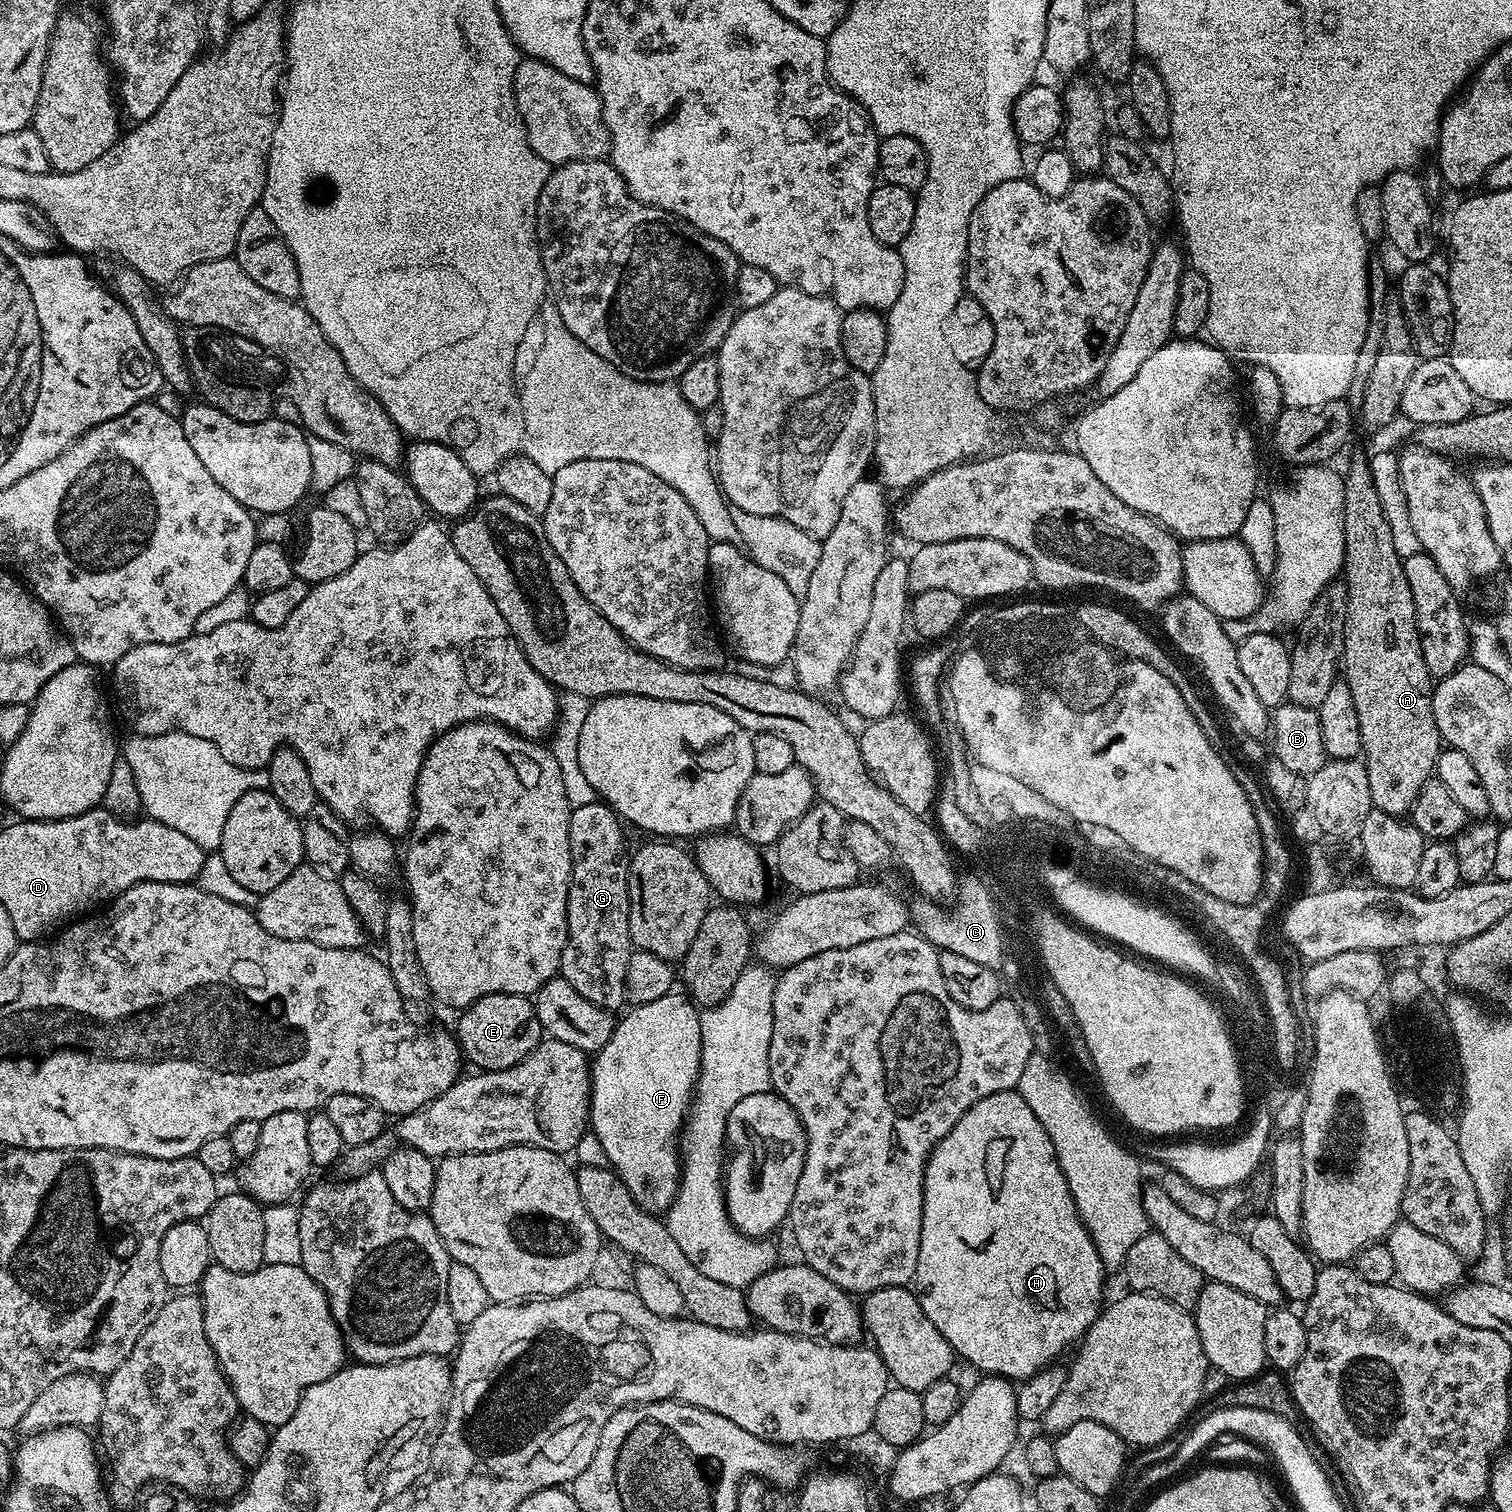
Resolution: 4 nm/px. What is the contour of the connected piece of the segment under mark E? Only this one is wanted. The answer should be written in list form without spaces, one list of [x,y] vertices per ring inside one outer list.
[[[486,994],[486,998],[478,998],[470,1007],[459,1013],[460,1021],[454,1027],[456,1041],[460,1043],[463,1059],[477,1064],[477,1069],[493,1072],[506,1070],[526,1054],[530,1054],[539,1046],[542,1029],[538,1022],[536,1005],[527,996],[518,994]]]

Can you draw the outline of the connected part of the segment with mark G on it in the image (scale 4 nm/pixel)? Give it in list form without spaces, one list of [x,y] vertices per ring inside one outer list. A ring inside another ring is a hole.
[[[603,802],[572,808],[570,854],[572,877],[568,891],[568,937],[562,950],[559,975],[582,998],[609,1010],[626,1004],[626,970],[634,945],[628,917],[628,861],[630,848],[624,845],[624,827],[610,805]]]

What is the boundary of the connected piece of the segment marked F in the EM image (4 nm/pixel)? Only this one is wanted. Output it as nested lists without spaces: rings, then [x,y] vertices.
[[[673,990],[666,993],[662,998],[654,998],[654,1002],[637,1004],[629,1007],[627,1011],[617,1019],[614,1034],[610,1034],[610,1042],[602,1046],[602,1050],[591,1057],[590,1067],[592,1070],[592,1115],[590,1117],[591,1135],[596,1135],[596,1140],[600,1143],[600,1148],[604,1151],[604,1156],[612,1171],[620,1175],[620,1181],[628,1187],[628,1193],[638,1202],[638,1206],[645,1212],[653,1214],[667,1213],[668,1207],[674,1202],[676,1191],[680,1189],[680,1174],[682,1171],[682,1156],[678,1151],[678,1137],[681,1135],[684,1121],[688,1115],[688,1110],[696,1090],[696,1080],[700,1077],[700,1055],[702,1054],[702,1030],[700,1029],[701,1013],[697,1005],[693,1003],[687,995]]]

